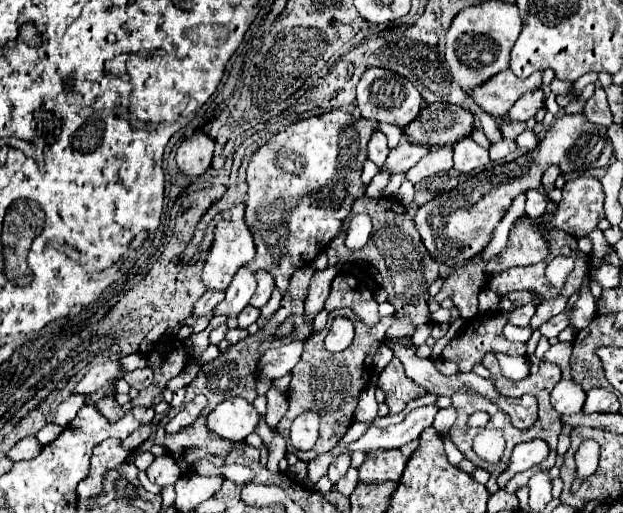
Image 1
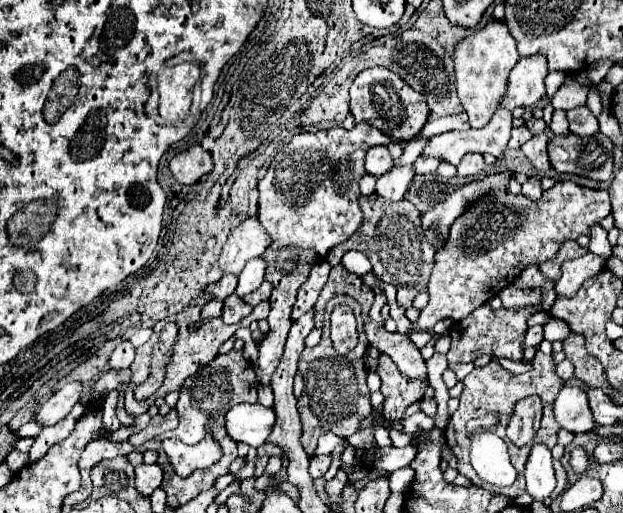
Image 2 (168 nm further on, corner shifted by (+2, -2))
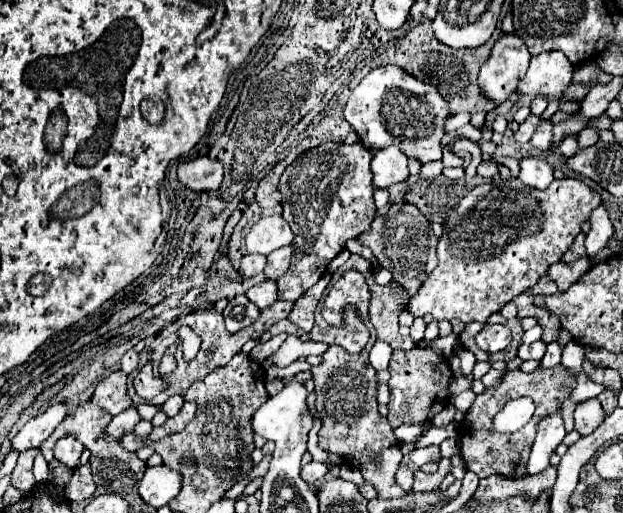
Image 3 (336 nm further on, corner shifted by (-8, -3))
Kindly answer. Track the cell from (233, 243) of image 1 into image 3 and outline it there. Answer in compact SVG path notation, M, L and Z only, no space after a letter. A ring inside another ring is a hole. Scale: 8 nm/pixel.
M279 214L267 216L267 218L259 218L247 238L245 238L245 246L249 254L271 254L273 250L277 250L277 246L287 246L293 240L293 232L287 226L285 218Z

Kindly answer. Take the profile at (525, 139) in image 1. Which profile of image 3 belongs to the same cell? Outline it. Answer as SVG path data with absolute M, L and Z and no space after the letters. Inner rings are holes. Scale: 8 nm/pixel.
M549 120L541 122L537 134L531 138L531 144L537 148L537 150L551 150L551 144L553 144L553 124Z

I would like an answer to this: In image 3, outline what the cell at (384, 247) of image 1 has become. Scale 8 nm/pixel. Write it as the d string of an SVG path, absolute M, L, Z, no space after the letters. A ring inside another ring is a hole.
M393 204L387 214L377 216L371 228L357 236L357 240L371 248L379 260L381 268L391 270L393 280L397 280L413 298L423 282L429 278L433 268L437 266L437 242L439 238L431 230L431 222L413 206L413 204Z

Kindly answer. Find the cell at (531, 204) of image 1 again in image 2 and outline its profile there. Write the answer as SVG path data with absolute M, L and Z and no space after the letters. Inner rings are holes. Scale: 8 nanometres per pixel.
M539 175L529 177L521 187L523 187L521 193L523 193L525 197L529 197L529 199L533 199L533 201L539 201L539 199L541 199L543 189L541 189L541 179L539 179Z

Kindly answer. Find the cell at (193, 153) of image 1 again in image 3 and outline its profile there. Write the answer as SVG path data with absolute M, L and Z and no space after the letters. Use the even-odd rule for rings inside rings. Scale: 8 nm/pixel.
M199 156L179 164L177 176L187 188L195 192L217 190L223 180L223 164L219 160L211 160L209 156Z

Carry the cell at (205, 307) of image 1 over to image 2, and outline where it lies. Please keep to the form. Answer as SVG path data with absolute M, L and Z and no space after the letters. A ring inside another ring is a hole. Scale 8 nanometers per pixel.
M223 275L223 277L211 287L211 291L213 291L213 297L223 299L223 297L231 295L231 293L235 291L235 287L237 287L237 275Z

